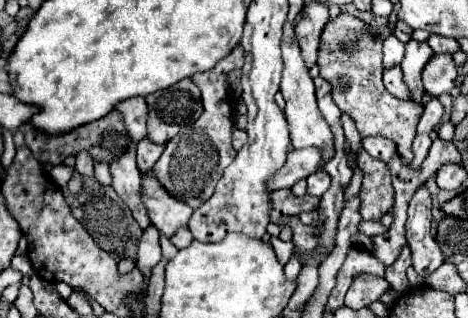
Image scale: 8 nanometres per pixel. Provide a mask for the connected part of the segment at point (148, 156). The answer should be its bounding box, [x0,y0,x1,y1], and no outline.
[137,139,163,173]

